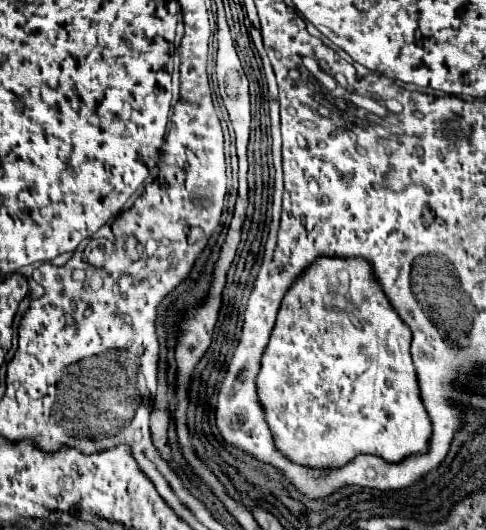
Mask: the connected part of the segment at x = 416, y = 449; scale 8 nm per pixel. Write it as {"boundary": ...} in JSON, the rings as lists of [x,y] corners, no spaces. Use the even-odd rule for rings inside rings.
{"boundary":[[[319,257],[319,261],[313,261],[297,279],[291,289],[283,295],[283,305],[279,307],[277,319],[275,319],[275,329],[271,331],[271,341],[267,343],[267,349],[263,351],[263,361],[259,369],[259,377],[255,377],[259,401],[263,405],[265,421],[271,429],[275,447],[283,457],[293,461],[295,465],[303,465],[309,469],[339,469],[347,465],[355,455],[375,455],[385,459],[387,463],[399,463],[407,457],[413,455],[423,455],[429,451],[429,441],[431,441],[431,419],[427,415],[427,409],[421,401],[421,391],[419,391],[419,381],[417,381],[417,371],[411,361],[411,329],[403,323],[399,315],[395,315],[395,309],[387,295],[383,293],[381,285],[375,279],[375,271],[369,265],[367,259],[363,257]]]}

